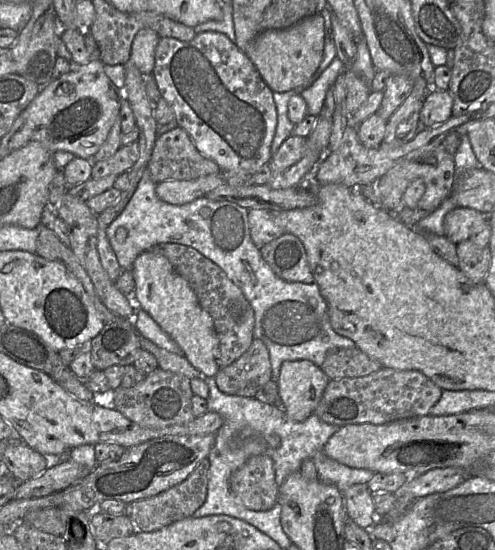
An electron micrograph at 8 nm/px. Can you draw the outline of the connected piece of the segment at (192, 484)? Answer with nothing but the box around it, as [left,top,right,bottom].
[128,458,210,532]

